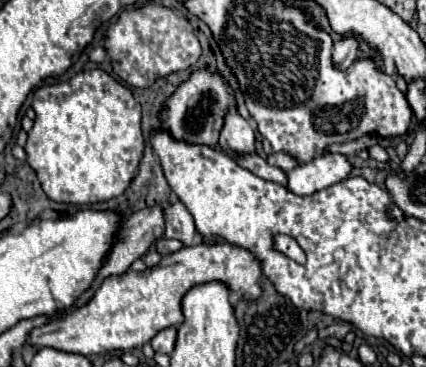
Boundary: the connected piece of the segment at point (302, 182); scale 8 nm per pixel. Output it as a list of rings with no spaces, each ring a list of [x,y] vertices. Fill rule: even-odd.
[[[322,154],[306,164],[298,164],[288,172],[288,190],[298,196],[314,194],[344,180],[352,172],[352,164],[344,154]]]

